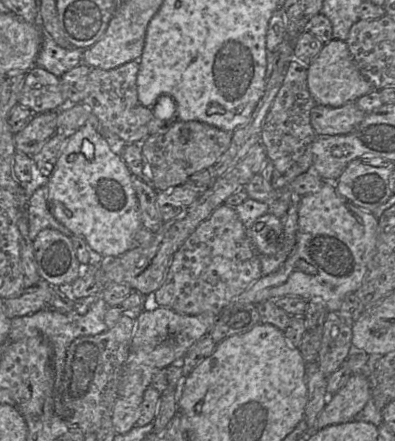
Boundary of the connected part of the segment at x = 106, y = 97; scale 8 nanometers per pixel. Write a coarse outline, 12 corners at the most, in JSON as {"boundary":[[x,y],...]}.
{"boundary":[[139,61],[92,68],[85,97],[103,128],[126,144],[149,136],[138,100]]}

